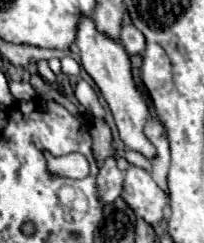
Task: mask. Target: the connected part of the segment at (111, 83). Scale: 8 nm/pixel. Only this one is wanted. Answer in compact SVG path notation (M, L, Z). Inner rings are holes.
M81 16L79 18L79 26L77 26L77 36L75 36L75 44L79 48L81 54L81 66L87 70L87 74L95 80L99 92L103 94L103 98L107 100L111 114L115 118L117 130L119 130L119 138L123 140L123 144L129 150L137 150L147 158L153 158L153 144L143 136L143 126L147 122L149 116L149 108L143 102L141 94L137 92L133 78L131 78L131 62L129 56L125 54L125 48L109 38L107 34L99 32L95 26L95 20L91 16Z

